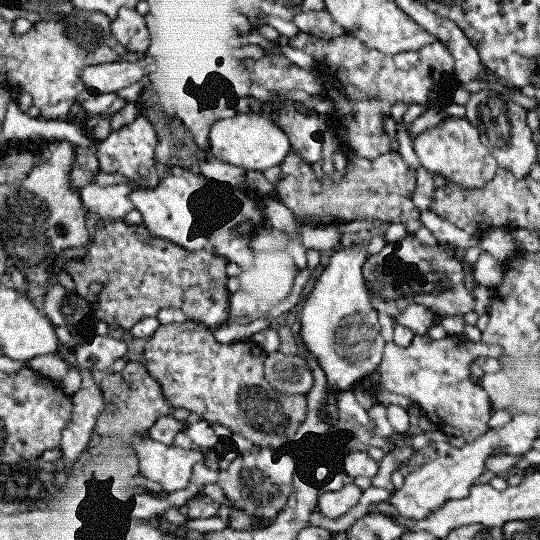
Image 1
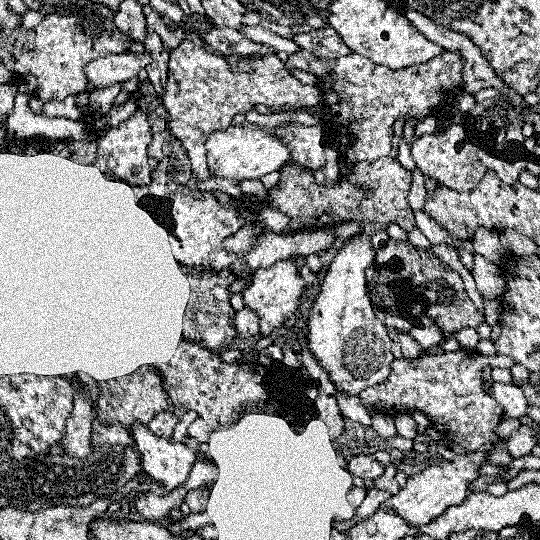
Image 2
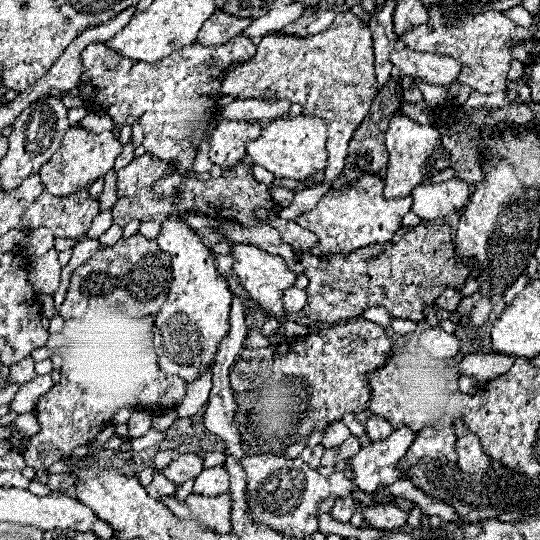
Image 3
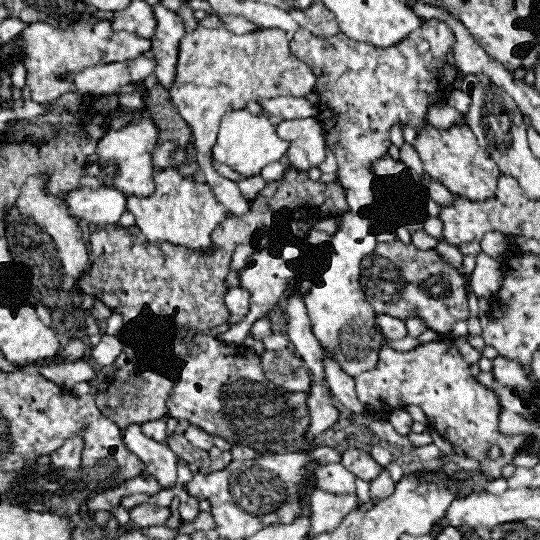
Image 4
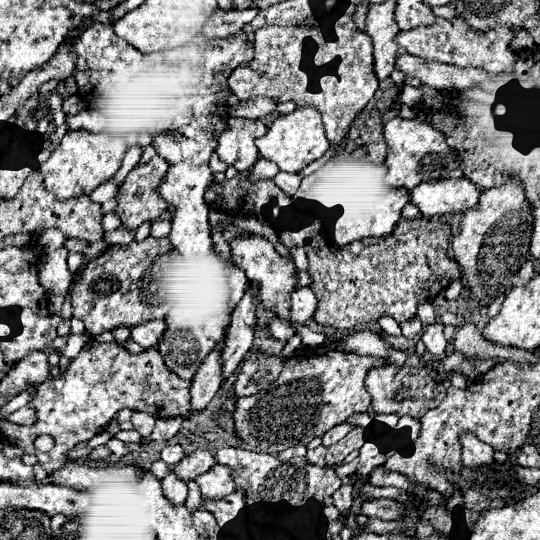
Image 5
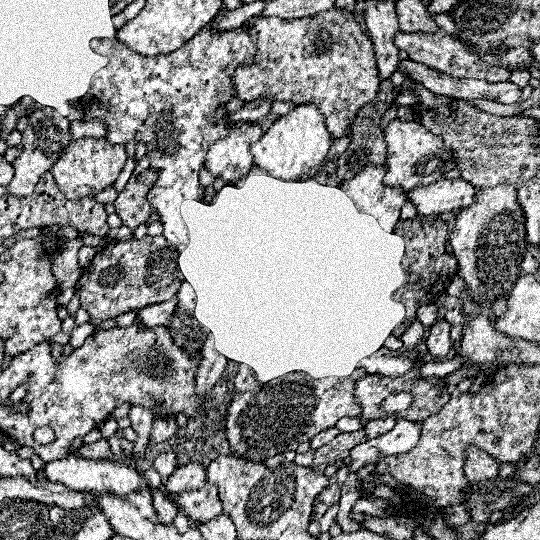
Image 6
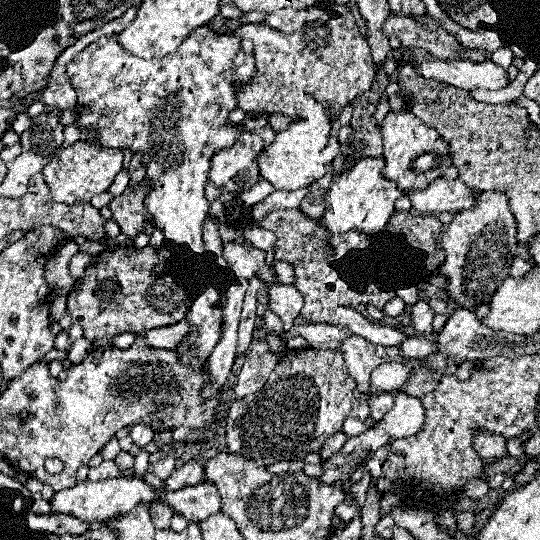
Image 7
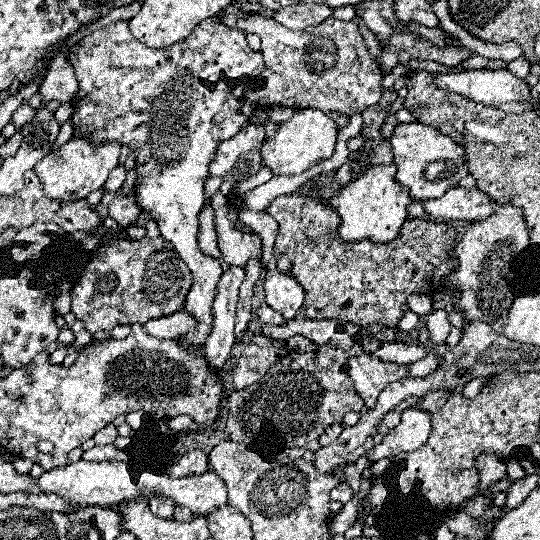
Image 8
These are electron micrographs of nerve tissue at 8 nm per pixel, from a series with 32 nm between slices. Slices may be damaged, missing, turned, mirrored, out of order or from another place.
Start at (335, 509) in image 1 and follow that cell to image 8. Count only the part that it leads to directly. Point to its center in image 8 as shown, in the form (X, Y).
(234, 532)

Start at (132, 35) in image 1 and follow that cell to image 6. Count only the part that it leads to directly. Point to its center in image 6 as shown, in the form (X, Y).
(413, 15)

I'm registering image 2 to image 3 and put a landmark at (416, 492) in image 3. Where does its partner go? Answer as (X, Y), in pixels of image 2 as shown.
(129, 482)

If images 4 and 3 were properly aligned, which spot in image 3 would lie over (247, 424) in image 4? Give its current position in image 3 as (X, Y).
(288, 422)

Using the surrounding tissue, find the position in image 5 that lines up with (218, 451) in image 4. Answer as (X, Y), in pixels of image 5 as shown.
(318, 447)

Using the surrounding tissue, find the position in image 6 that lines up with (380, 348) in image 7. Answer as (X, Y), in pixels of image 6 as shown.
(394, 378)

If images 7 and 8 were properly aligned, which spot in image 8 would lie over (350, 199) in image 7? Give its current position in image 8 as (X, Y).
(359, 205)

